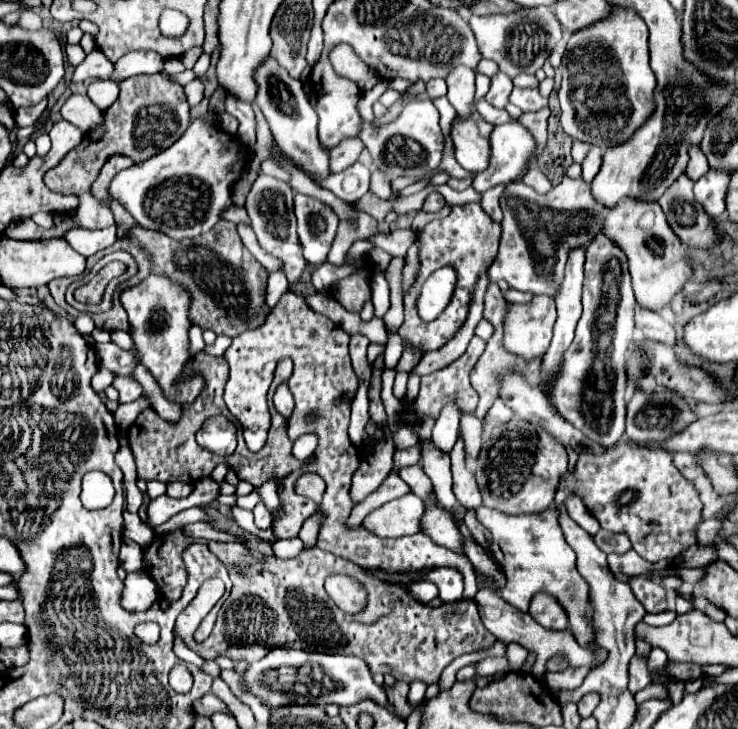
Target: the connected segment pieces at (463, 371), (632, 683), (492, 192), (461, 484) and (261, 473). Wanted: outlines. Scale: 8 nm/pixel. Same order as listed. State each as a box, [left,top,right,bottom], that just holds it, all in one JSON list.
[[401,336,485,424],[629,656,651,694],[481,184,507,222],[451,434,481,508],[227,418,315,486]]

